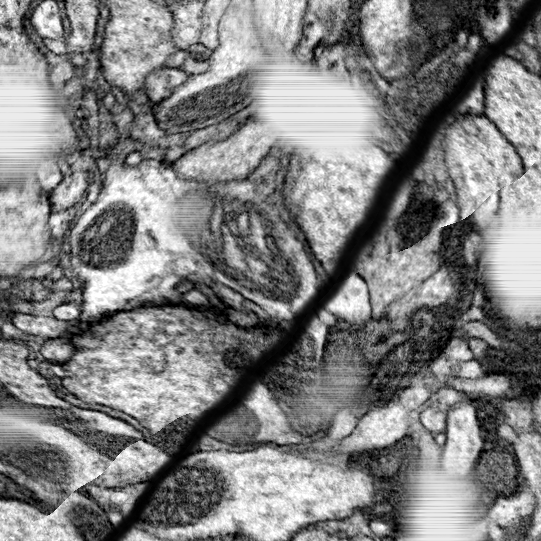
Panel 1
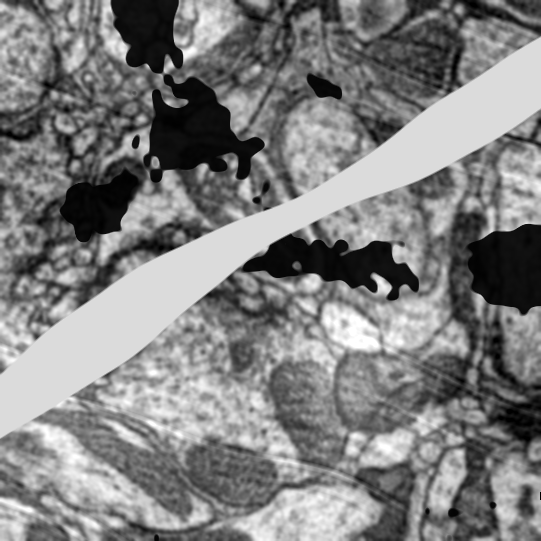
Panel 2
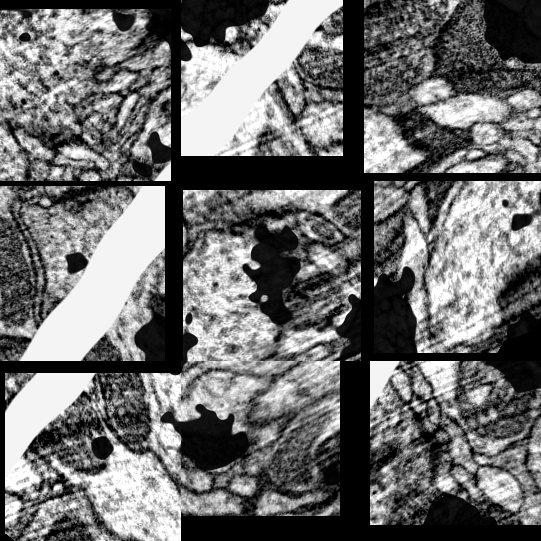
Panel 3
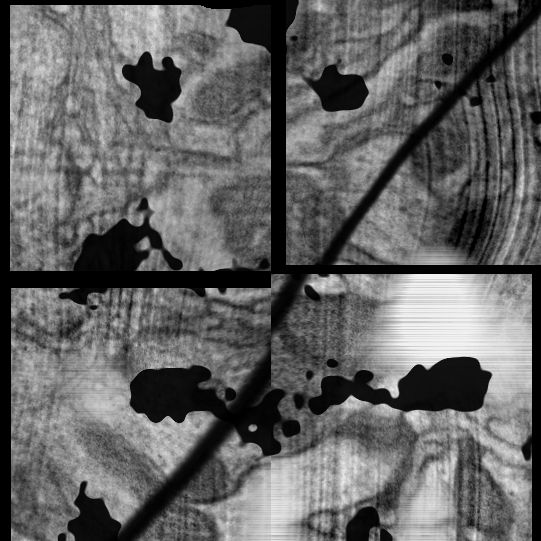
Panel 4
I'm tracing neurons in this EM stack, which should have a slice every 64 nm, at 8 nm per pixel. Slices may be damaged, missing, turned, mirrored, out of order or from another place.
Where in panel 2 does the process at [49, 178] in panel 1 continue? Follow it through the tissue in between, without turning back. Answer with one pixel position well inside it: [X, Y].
[65, 123]

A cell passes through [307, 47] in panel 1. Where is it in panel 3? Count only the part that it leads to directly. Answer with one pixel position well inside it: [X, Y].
[289, 459]

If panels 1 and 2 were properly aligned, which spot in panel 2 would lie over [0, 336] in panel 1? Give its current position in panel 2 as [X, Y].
[12, 290]

